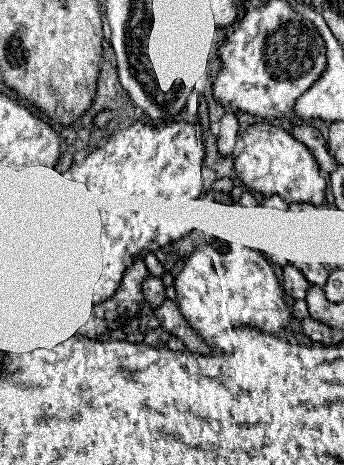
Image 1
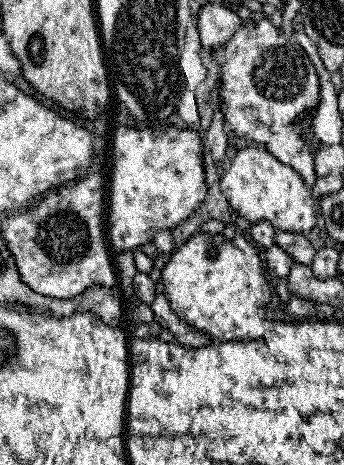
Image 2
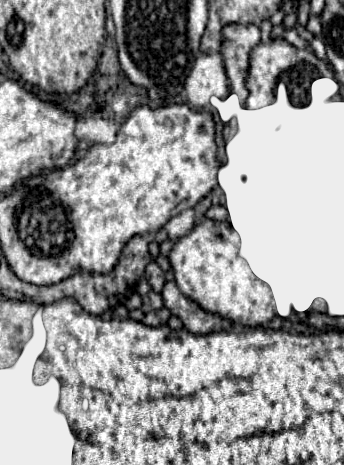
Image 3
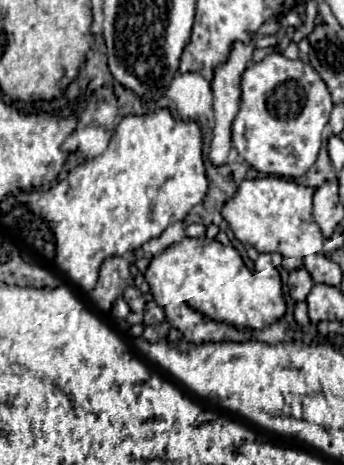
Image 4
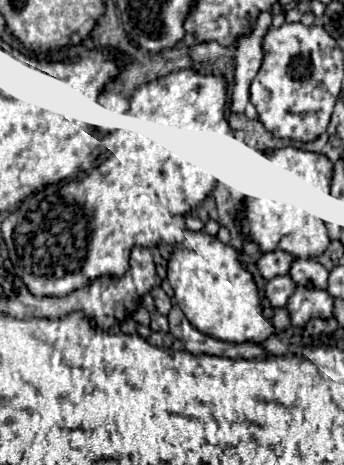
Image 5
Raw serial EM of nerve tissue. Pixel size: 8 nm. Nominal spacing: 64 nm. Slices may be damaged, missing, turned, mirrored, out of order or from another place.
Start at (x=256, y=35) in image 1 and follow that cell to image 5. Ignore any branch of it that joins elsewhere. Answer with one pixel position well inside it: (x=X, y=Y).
(x=296, y=92)

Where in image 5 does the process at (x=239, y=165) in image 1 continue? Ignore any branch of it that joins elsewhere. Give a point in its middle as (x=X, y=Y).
(x=285, y=211)

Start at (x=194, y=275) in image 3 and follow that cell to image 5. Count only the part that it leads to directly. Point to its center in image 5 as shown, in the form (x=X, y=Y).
(x=218, y=295)

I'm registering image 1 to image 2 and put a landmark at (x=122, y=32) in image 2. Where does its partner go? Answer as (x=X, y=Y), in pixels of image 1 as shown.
(x=132, y=22)

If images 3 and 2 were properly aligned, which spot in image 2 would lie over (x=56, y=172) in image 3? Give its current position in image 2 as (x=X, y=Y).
(x=79, y=182)

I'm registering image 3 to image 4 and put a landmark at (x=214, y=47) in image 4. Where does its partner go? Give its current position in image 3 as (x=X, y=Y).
(x=230, y=35)

